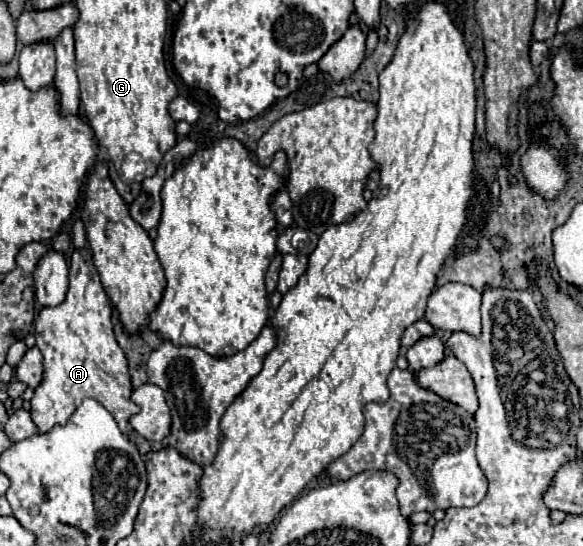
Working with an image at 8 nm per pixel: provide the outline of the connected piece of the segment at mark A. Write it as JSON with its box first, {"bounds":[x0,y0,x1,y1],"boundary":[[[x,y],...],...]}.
{"bounds":[31,249,139,433],"boundary":[[[73,249],[65,301],[55,307],[43,307],[35,319],[37,347],[45,357],[43,379],[31,399],[31,417],[39,433],[49,431],[53,425],[67,423],[75,411],[75,399],[83,401],[87,397],[101,401],[115,417],[119,429],[129,433],[129,417],[137,413],[139,407],[131,401],[133,387],[127,357],[115,341],[111,313],[113,307],[93,265],[91,249]]]}

